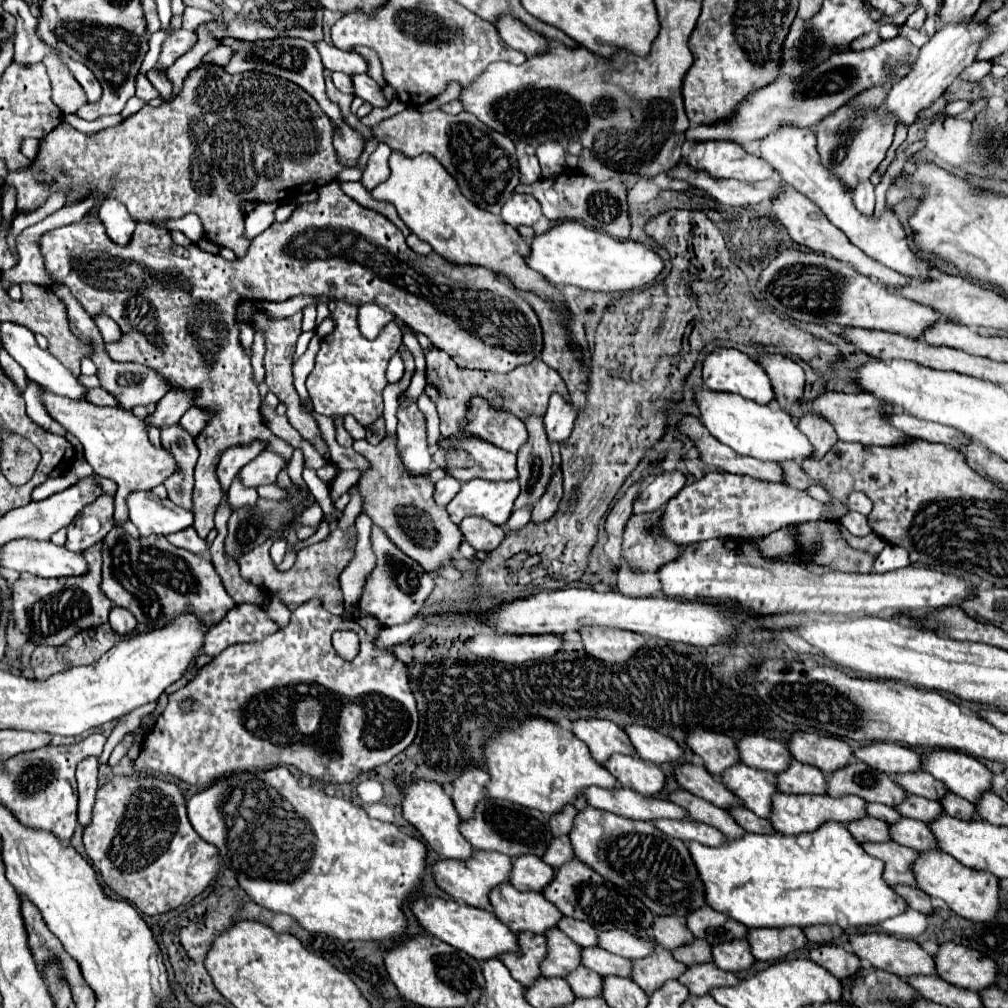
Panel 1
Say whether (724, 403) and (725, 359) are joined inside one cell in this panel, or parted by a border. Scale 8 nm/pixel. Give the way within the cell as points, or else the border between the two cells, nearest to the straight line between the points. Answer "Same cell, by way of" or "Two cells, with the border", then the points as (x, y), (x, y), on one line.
Two cells, with the border (704, 386), (708, 390), (714, 392), (729, 392), (739, 394), (740, 396), (747, 398), (748, 400), (754, 401), (755, 403), (767, 405)

